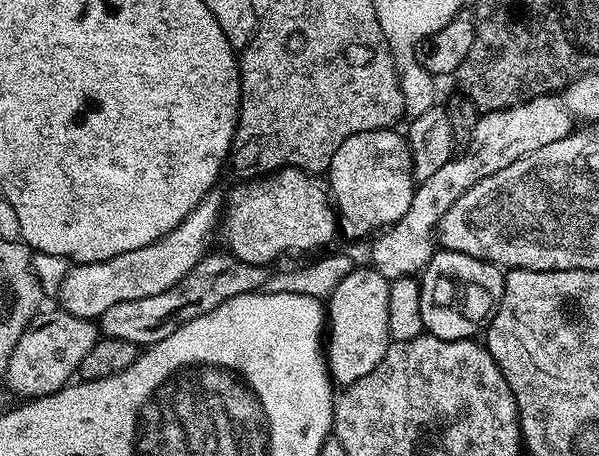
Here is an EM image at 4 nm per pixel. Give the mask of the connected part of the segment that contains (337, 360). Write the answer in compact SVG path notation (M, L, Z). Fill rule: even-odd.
M371 265L357 266L338 282L326 299L326 362L333 384L348 387L366 377L378 365L382 354L380 335L388 329L389 279Z

